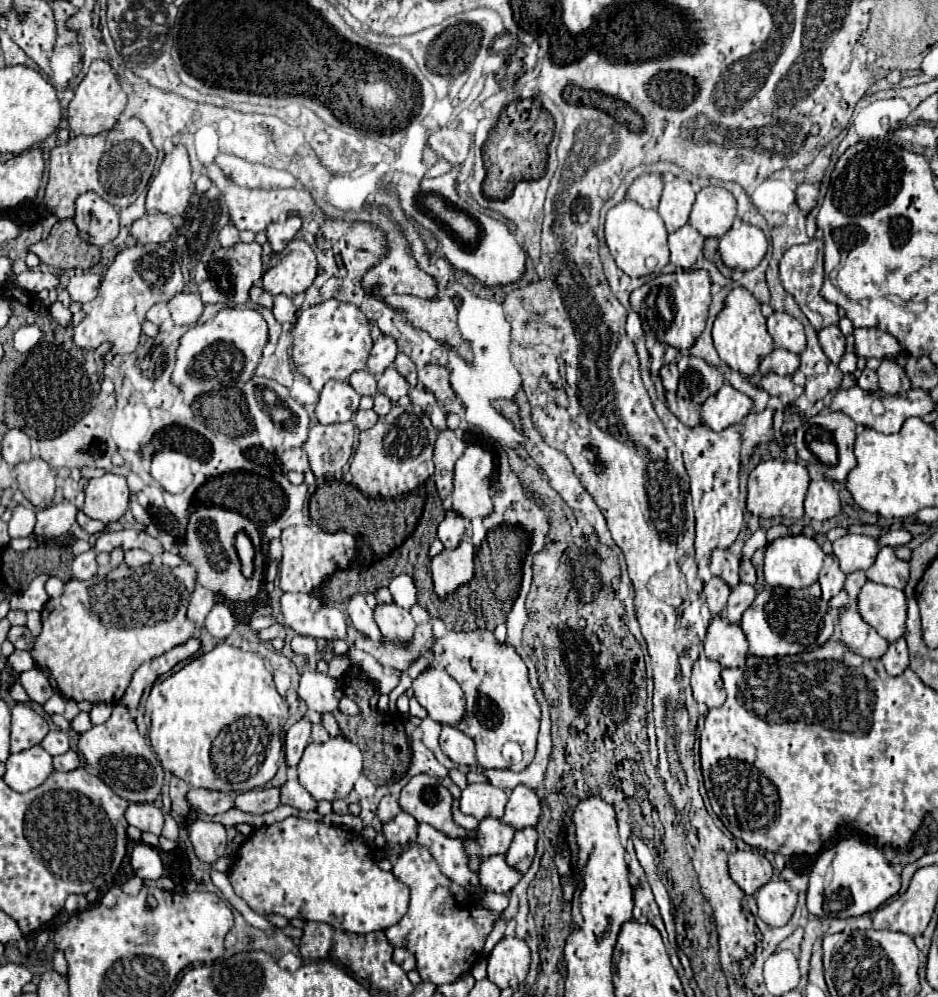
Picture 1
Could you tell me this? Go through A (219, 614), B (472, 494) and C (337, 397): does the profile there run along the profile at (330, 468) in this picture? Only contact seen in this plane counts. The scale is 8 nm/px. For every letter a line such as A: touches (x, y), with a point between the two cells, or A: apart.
A: apart
B: apart
C: touches (334, 422)

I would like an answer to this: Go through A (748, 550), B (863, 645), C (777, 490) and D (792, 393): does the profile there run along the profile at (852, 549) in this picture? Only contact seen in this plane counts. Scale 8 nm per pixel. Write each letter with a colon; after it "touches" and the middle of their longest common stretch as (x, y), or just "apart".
A: apart
B: apart
C: apart
D: apart

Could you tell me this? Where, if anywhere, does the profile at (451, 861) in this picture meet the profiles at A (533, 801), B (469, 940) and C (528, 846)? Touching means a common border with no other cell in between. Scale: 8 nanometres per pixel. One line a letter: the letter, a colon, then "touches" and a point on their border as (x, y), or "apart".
A: apart
B: touches (442, 872)
C: apart

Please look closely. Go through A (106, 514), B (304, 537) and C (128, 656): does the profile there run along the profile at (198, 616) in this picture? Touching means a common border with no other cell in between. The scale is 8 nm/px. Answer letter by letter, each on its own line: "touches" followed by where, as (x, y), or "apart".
A: apart
B: apart
C: touches (187, 608)

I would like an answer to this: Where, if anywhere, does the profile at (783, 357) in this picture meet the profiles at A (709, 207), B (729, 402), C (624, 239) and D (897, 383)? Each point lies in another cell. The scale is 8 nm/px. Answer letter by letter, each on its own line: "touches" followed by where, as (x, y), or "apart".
A: apart
B: apart
C: apart
D: apart

